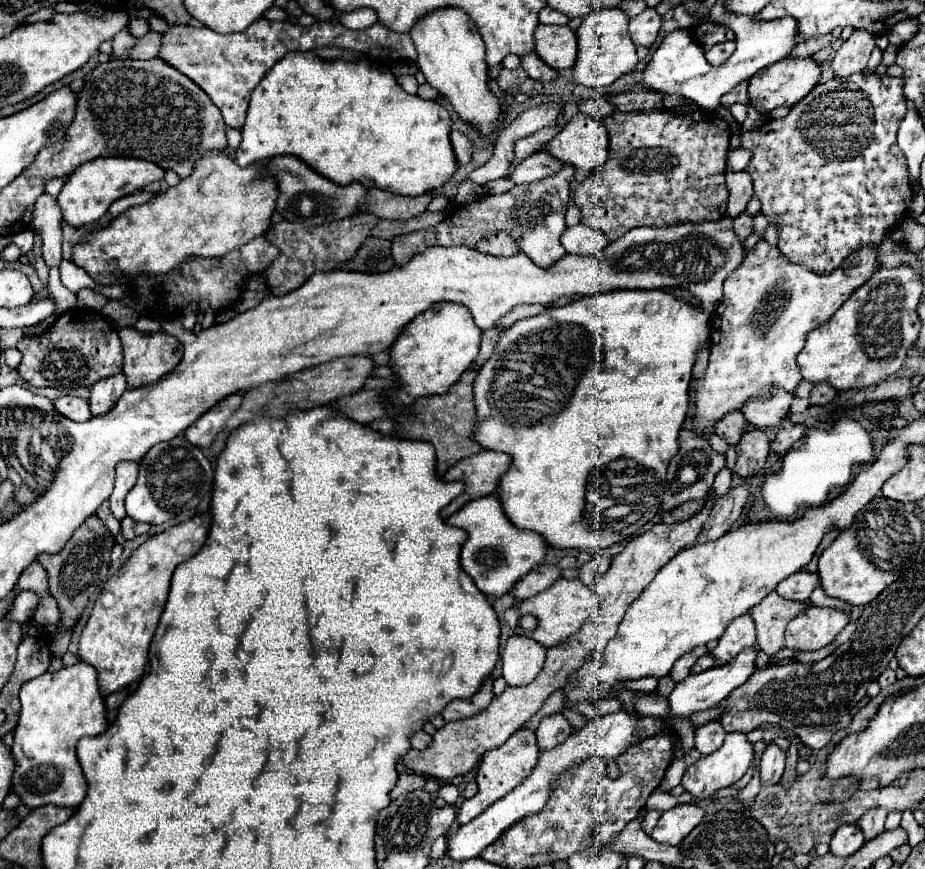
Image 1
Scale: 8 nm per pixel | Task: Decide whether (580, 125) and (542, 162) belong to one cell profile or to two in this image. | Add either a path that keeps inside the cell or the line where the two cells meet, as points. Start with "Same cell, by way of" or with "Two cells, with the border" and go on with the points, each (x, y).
Two cells, with the border (545, 150), (548, 153), (551, 153), (553, 155), (553, 158), (559, 159), (563, 163)

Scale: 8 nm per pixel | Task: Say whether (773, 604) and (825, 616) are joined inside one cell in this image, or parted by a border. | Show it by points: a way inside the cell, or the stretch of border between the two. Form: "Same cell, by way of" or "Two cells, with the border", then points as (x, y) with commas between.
Two cells, with the border (785, 648), (785, 630), (788, 626), (788, 623), (792, 619), (794, 619), (794, 617), (797, 617), (807, 607), (808, 603)

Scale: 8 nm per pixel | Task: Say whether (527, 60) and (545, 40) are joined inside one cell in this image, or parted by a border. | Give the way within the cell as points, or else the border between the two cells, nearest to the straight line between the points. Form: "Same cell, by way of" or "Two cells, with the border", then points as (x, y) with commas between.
Two cells, with the border (534, 51), (545, 64), (557, 69), (557, 71)

